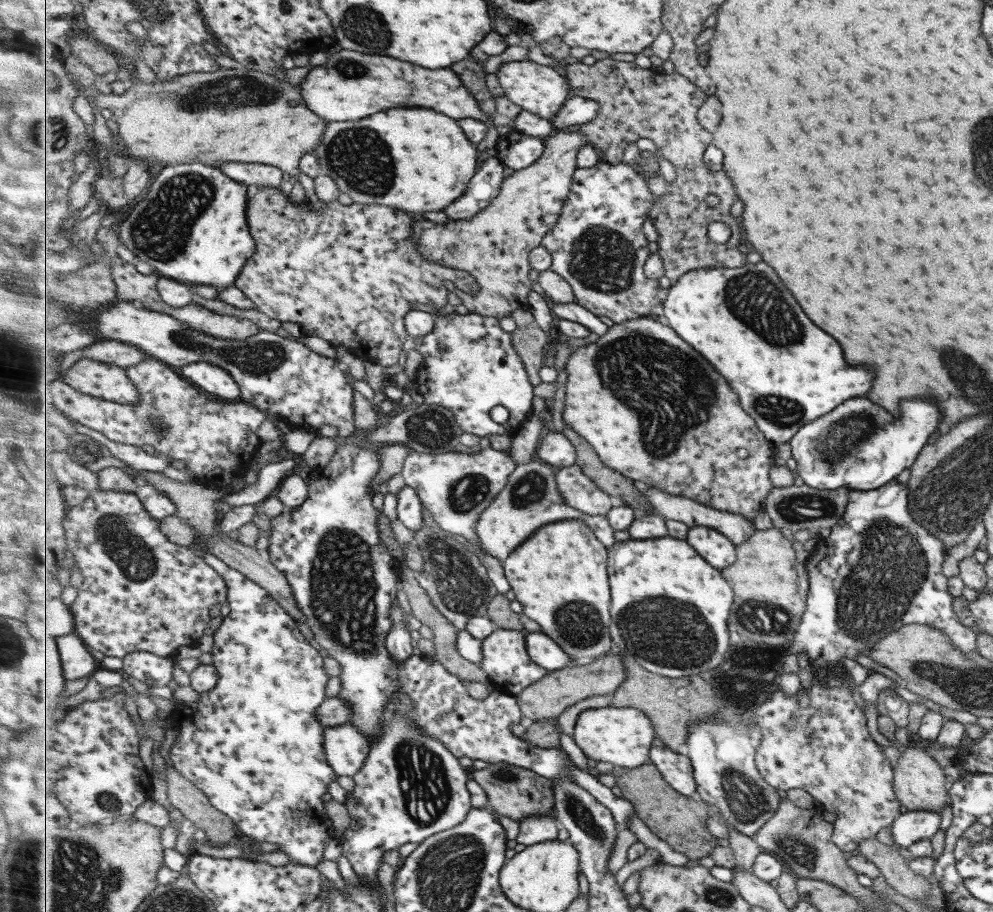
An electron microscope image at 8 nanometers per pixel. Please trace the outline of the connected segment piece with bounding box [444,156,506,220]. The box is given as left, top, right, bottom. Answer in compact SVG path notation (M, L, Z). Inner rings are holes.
M497 156L483 158L478 173L471 180L468 192L444 209L448 218L467 220L489 208L491 202L502 192L506 182L505 165Z

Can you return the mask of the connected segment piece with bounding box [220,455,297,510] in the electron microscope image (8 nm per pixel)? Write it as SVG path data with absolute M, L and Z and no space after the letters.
M284 455L282 459L269 463L259 470L259 479L253 485L225 496L220 501L226 502L227 509L247 504L261 504L265 499L277 493L283 480L295 472L297 460Z

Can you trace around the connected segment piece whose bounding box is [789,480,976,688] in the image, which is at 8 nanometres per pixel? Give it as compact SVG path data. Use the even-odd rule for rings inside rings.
M897 480L871 490L849 489L841 518L827 538L816 538L809 558L802 560L809 577L807 609L803 613L803 624L789 644L789 654L803 654L814 680L823 688L830 685L834 675L838 675L838 681L843 680L846 671L842 659L867 656L875 642L903 625L924 624L941 629L953 649L963 654L976 650L976 631L961 625L951 607L953 598L947 591L947 578L941 574L945 548L907 514L907 491L907 484Z

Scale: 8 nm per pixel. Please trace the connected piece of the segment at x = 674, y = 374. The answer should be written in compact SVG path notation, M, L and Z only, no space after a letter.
M641 317L622 324L615 323L603 336L599 336L597 341L574 349L565 364L565 369L568 376L565 382L563 421L593 444L607 466L642 486L657 487L669 494L681 495L717 510L743 514L749 521L753 521L757 512L765 506L765 500L774 489L770 472L776 456L775 444L759 429L757 420L741 408L739 396L731 390L727 380L705 358L701 358L701 354L697 354L695 348L689 346L671 326L667 326L661 317Z

